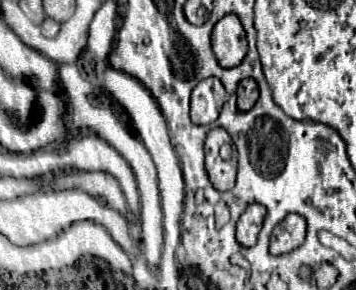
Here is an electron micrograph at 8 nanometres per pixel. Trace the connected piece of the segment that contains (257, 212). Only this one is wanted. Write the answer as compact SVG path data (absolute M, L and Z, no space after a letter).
M251 203L245 213L241 215L241 219L237 221L237 241L243 247L253 247L257 243L257 235L263 227L263 219L265 219L265 207L259 203Z

